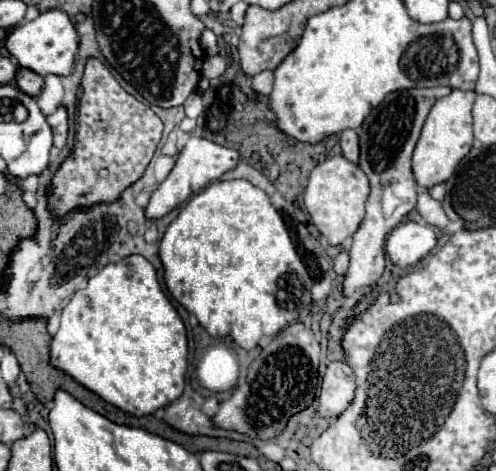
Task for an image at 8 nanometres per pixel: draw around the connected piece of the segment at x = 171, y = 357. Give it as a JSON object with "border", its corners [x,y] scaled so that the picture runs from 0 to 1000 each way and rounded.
{"border":[[[256,544],[240,561],[216,561],[171,611],[147,624],[123,662],[119,705],[103,722],[103,777],[264,883],[308,879],[369,837],[377,790],[373,692],[329,624],[313,569],[288,544]]]}

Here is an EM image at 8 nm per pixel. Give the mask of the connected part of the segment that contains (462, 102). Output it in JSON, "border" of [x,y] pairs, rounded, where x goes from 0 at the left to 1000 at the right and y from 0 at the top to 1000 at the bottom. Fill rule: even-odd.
{"border":[[[913,191],[905,204],[893,204],[885,208],[861,255],[857,255],[857,268],[849,276],[849,289],[845,289],[845,301],[837,310],[837,323],[833,323],[833,369],[837,369],[837,382],[845,395],[853,399],[873,399],[877,391],[893,391],[901,386],[921,348],[946,327],[950,310],[954,310],[954,272],[950,272],[950,229],[954,229],[954,217],[958,217],[958,195],[954,191]]]}

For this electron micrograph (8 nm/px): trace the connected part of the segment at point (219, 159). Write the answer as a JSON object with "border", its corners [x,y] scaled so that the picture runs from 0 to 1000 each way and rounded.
{"border":[[[385,289],[381,301],[373,306],[373,314],[361,323],[361,335],[357,335],[357,348],[349,352],[345,369],[321,391],[321,399],[308,408],[304,425],[300,425],[300,437],[292,442],[292,459],[300,467],[317,467],[317,463],[329,463],[337,450],[345,450],[349,442],[365,437],[369,429],[377,429],[381,416],[397,412],[401,403],[409,403],[417,391],[442,382],[458,361],[474,357],[474,348],[482,344],[482,323],[466,318],[466,314],[454,314],[454,310],[442,310],[433,301],[421,301],[413,293],[397,293],[397,289]]]}

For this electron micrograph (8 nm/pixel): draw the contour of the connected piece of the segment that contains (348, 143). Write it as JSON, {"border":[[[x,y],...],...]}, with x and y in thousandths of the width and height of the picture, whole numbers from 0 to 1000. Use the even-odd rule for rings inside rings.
{"border":[[[696,276],[688,285],[688,297],[683,297],[688,314],[692,314],[692,331],[712,344],[712,348],[724,348],[724,293],[720,293],[720,280],[716,276]]]}

